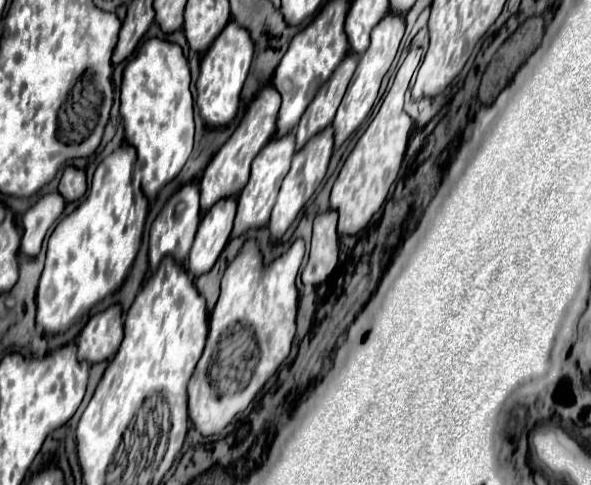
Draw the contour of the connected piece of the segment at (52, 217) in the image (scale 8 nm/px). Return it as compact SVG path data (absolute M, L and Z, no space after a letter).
M49 192L41 196L25 214L23 214L23 238L21 252L35 256L41 248L41 242L47 230L55 224L65 208L65 200L59 192Z

